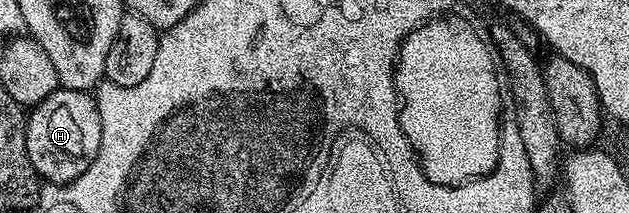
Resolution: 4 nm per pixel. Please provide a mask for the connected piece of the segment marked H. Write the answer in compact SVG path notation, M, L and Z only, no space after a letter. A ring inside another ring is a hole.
M58 89L43 101L34 106L25 124L25 138L27 139L27 153L31 165L35 167L38 178L53 185L66 185L90 166L98 154L99 143L102 142L102 120L96 100L84 90Z

